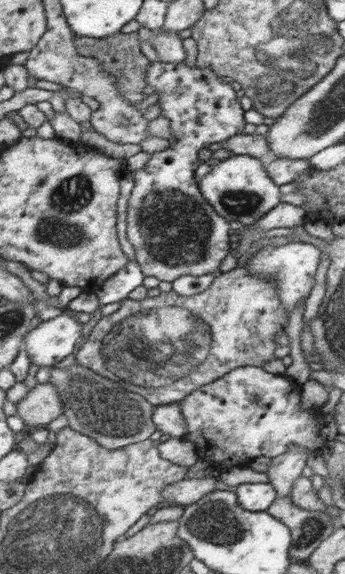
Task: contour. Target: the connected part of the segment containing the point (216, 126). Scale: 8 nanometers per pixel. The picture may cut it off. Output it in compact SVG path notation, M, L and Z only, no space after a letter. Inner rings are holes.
M153 62L150 65L150 71L148 72L148 83L150 86L155 88L155 93L152 96L152 101L157 105L161 105L163 109L162 117L170 120L172 139L169 139L171 143L170 147L166 150L161 150L152 153L149 161L145 163L145 166L133 173L134 187L128 201L128 215L127 215L127 239L131 245L133 245L135 250L135 257L137 262L140 264L143 273L146 276L151 275L151 277L156 277L159 280L173 282L175 279L179 279L181 275L209 275L210 273L215 273L217 269L221 269L223 261L227 255L232 251L231 249L231 225L230 221L223 218L219 213L211 206L211 203L202 195L200 184L195 181L195 171L199 169L201 161L199 160L199 149L207 148L209 144L225 142L227 139L234 137L238 134L243 134L243 129L245 129L247 113L242 107L241 93L234 87L234 85L222 83L219 79L219 75L213 71L211 68L199 68L197 66L191 68L183 64L166 63L166 62Z

